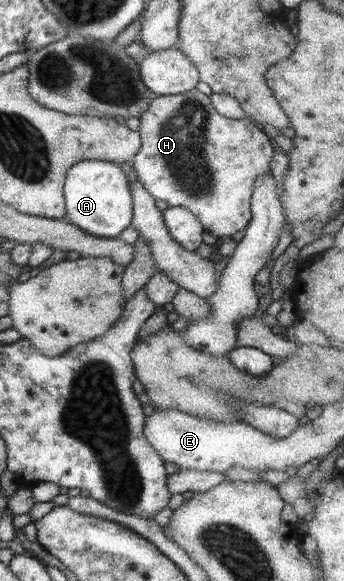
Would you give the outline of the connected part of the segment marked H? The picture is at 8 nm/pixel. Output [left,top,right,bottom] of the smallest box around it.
[131,88,277,238]

